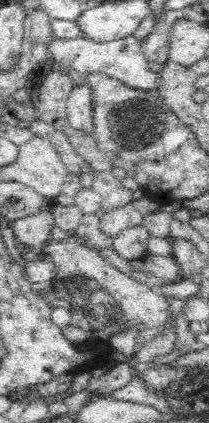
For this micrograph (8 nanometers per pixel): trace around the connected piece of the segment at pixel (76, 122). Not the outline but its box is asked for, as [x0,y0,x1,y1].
[66,80,93,134]

